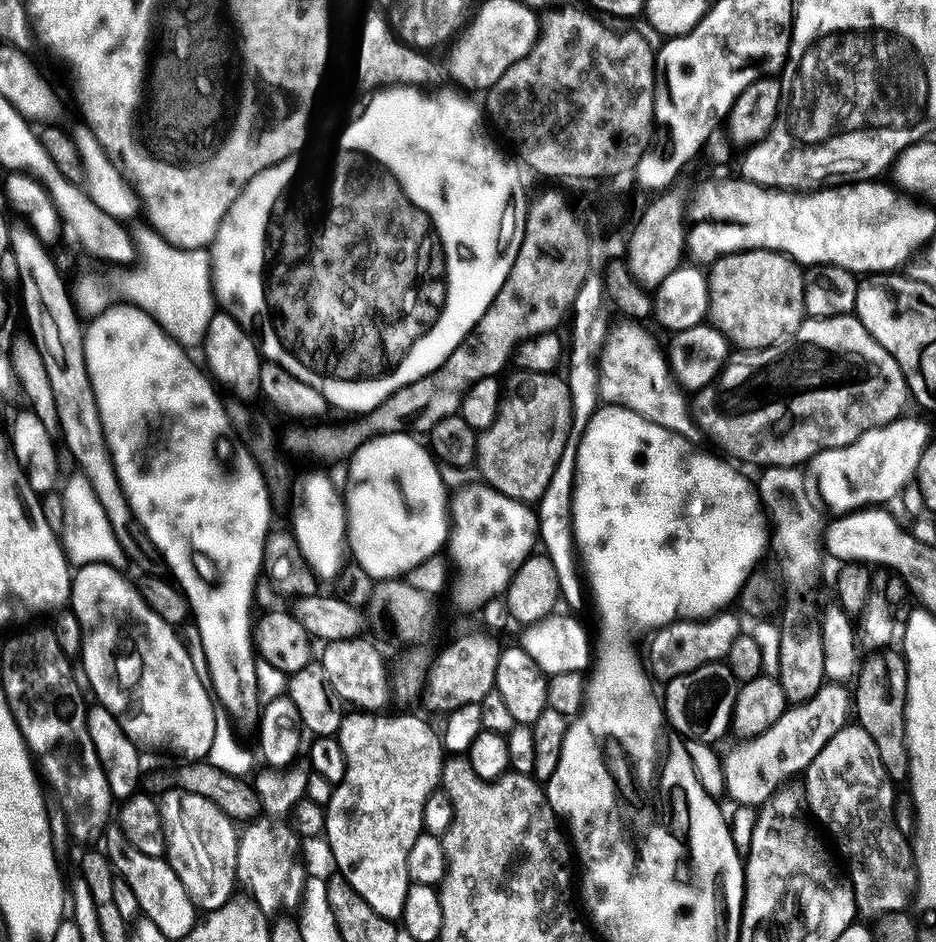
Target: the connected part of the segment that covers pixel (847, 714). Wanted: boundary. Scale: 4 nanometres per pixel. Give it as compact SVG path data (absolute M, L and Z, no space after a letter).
M829 681L808 700L793 704L762 734L741 739L722 756L724 790L733 805L759 809L778 789L789 783L790 776L802 774L818 758L822 746L849 723L852 714L852 696L843 683Z

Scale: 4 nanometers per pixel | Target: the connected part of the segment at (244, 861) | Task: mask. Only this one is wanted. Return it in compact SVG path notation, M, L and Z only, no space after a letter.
M257 819L243 825L239 833L240 858L238 861L238 880L244 884L247 895L255 904L269 914L276 914L279 908L301 907L304 899L304 881L306 871L300 865L300 856L296 851L302 843L295 827L291 823L271 824L268 820Z

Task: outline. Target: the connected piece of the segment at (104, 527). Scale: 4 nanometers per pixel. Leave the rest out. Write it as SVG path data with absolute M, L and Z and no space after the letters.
M83 474L75 475L70 477L69 480L67 477L62 484L64 498L62 543L64 553L68 556L69 565L109 564L115 568L123 569L129 563L128 556L122 550L122 546L118 546L114 526L110 526L110 518L106 518L106 510L102 510L102 502L98 500L94 486Z

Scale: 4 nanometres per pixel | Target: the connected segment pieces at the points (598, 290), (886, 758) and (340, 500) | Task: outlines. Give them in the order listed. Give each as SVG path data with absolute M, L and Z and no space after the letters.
M594 284L581 287L572 304L570 313L572 344L570 340L568 350L570 366L568 372L566 371L568 388L572 392L571 433L563 448L562 458L559 459L558 466L555 467L550 485L546 488L546 494L536 506L540 532L539 541L545 555L548 555L551 562L554 563L554 570L558 573L559 590L563 603L574 608L572 610L576 612L583 606L586 592L583 579L578 573L578 560L572 530L573 482L576 480L577 448L580 445L581 434L585 432L590 418L600 406L600 400L597 396L599 391L599 352L602 346L606 346L606 338L610 333L606 306L608 307L608 300L603 289L599 285L594 286Z
M876 650L872 656L863 657L855 677L854 720L874 738L878 746L878 758L886 766L888 776L894 782L904 782L908 778L908 747L906 747L906 686L908 671L903 655L899 651Z
M308 472L301 478L300 489L296 492L296 505L292 508L290 531L317 581L339 581L350 560L348 510L341 489L340 492L336 489L335 482L326 473Z

